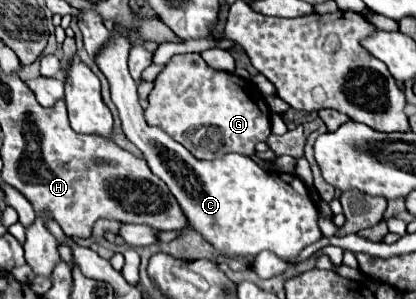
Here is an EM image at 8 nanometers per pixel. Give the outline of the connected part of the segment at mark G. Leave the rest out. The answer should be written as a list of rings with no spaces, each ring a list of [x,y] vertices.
[[[181,54],[169,60],[169,64],[155,80],[155,88],[149,94],[149,108],[145,110],[145,122],[149,126],[157,126],[163,132],[167,132],[173,140],[183,144],[197,160],[215,160],[229,152],[245,156],[255,154],[255,146],[259,142],[265,142],[271,134],[269,116],[269,108],[263,96],[257,92],[257,88],[253,88],[247,80],[235,74],[207,66],[199,54]]]

